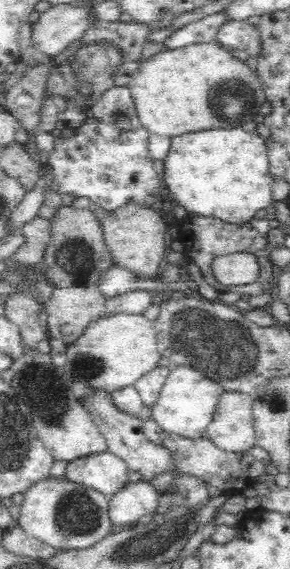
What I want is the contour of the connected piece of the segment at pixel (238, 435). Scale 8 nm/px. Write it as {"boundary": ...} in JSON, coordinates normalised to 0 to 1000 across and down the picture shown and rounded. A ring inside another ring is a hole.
{"boundary":[[[803,687],[752,698],[707,761],[759,789],[834,796],[883,784],[869,705],[866,694]]]}

